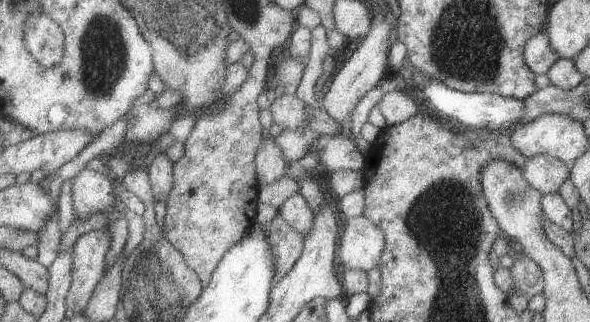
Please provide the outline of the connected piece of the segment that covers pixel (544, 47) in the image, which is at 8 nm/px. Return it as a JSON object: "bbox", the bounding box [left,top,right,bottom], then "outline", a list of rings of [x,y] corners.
{"bbox":[522,32,558,75],"outline":[[[544,32],[528,38],[522,48],[524,63],[534,75],[545,74],[554,64],[558,56],[552,52],[548,38]]]}

